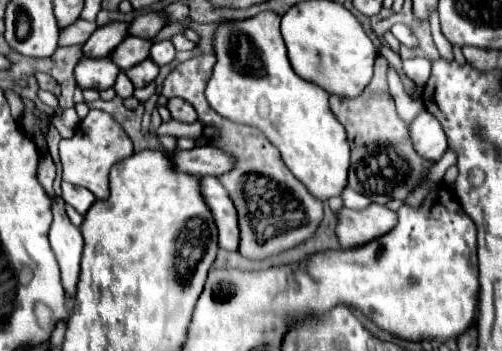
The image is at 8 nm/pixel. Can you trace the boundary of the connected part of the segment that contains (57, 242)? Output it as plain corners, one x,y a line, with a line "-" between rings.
57,198
53,202
53,224
49,230
49,242
57,256
59,268
61,268
61,284
69,298
75,298
75,286
79,278
79,260
83,252
83,236
79,228
75,228
67,214
65,214
65,202
63,198

